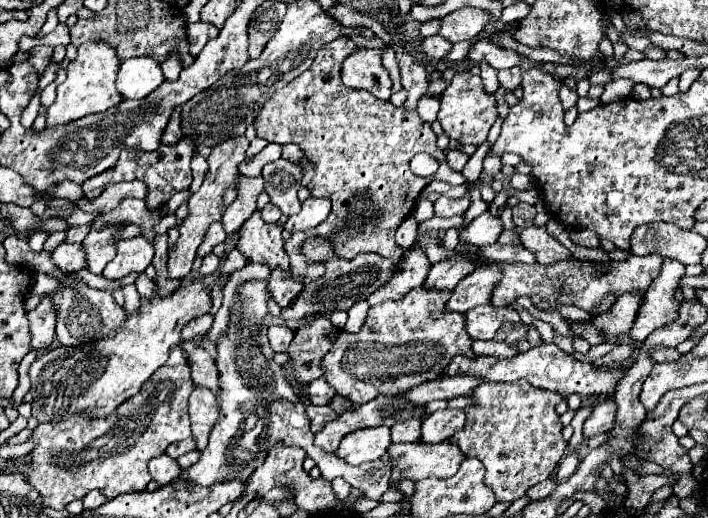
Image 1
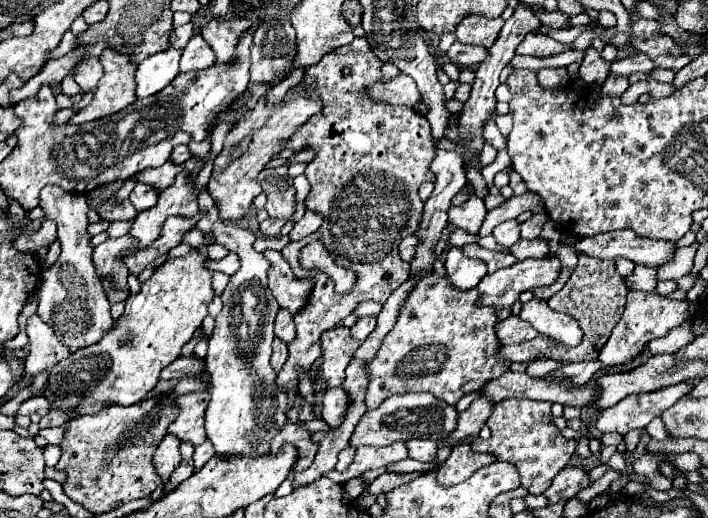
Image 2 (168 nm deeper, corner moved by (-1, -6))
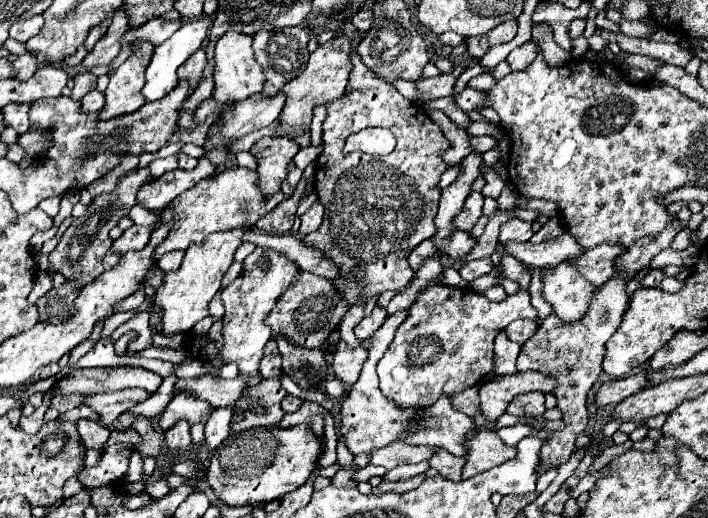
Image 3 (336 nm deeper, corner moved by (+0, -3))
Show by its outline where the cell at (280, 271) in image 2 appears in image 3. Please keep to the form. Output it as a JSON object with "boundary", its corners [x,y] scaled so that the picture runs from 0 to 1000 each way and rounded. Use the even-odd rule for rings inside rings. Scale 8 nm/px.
{"boundary":[[[422,521],[417,544],[397,568],[374,625],[383,629],[386,653],[391,645],[403,645],[408,649],[408,656],[431,672],[453,672],[453,664],[465,649],[465,633],[476,633],[487,602],[490,595],[487,587],[482,587],[476,564],[470,564],[470,544],[465,537]]]}

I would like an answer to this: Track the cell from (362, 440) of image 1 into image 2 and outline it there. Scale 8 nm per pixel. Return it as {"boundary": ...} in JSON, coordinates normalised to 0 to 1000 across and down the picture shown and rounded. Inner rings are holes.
{"boundary":[[[554,855],[548,863],[506,863],[500,894],[483,913],[483,921],[486,929],[492,929],[497,921],[508,921],[523,905],[537,905],[551,894],[568,890],[573,882],[576,882],[576,871],[571,855]]]}

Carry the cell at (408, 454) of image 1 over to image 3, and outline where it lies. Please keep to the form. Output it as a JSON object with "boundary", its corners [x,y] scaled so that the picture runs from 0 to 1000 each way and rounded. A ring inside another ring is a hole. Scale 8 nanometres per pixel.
{"boundary":[[[677,834],[671,846],[657,853],[657,900],[654,923],[665,923],[677,911],[685,911],[713,888],[722,888],[730,869],[727,861],[716,861],[699,834]]]}

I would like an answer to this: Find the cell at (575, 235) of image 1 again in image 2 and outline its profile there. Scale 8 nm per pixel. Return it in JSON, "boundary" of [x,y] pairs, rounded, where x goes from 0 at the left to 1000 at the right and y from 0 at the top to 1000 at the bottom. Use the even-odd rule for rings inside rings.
{"boundary":[[[898,512],[895,531],[884,539],[887,558],[904,558],[910,566],[921,566],[927,558],[929,539],[924,539],[924,515],[910,515],[910,512]]]}

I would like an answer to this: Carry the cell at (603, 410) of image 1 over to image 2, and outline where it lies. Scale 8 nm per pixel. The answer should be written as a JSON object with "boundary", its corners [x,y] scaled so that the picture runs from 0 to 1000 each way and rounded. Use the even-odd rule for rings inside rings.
{"boundary":[[[958,739],[941,751],[929,751],[912,763],[890,763],[859,786],[845,805],[845,832],[862,836],[870,832],[884,840],[890,828],[910,828],[924,805],[932,805],[944,786],[949,786],[958,770],[969,766],[977,755],[975,743]]]}

